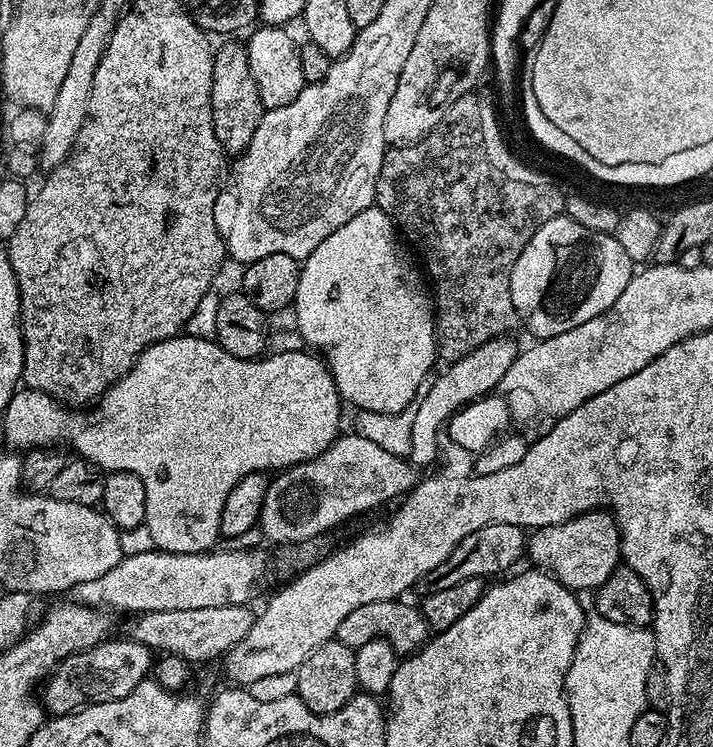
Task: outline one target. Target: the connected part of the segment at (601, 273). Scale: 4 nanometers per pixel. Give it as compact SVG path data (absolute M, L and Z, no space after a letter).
M561 214L550 218L550 222L543 224L534 234L534 238L530 238L530 242L526 242L526 250L522 250L522 254L518 254L518 262L514 262L514 270L510 274L510 294L519 323L525 324L533 332L533 337L557 336L566 330L574 330L574 326L582 326L582 322L590 322L590 318L594 318L605 312L610 306L614 306L614 302L618 302L618 294L622 294L622 290L626 290L632 275L634 275L634 262L626 254L626 250L622 250L615 235L586 230L586 226L578 226L578 222L571 220L567 214Z

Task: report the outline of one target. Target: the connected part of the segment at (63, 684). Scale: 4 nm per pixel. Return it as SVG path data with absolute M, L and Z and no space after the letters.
M109 638L60 661L42 685L42 703L52 716L65 716L89 704L126 698L143 680L149 679L154 663L151 648L127 638Z

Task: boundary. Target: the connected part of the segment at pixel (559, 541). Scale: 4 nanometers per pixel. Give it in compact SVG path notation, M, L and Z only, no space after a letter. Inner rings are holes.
M607 510L584 512L554 526L531 529L526 540L526 556L536 563L533 565L539 571L547 572L573 592L591 593L615 577L616 567L621 567L620 527L616 525L616 517Z

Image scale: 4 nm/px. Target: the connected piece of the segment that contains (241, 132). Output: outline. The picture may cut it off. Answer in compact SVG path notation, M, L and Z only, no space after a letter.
M240 43L226 44L214 54L214 78L211 86L211 116L214 118L215 137L224 152L240 155L248 148L254 130L266 111L258 93L258 84L250 71L247 49Z

